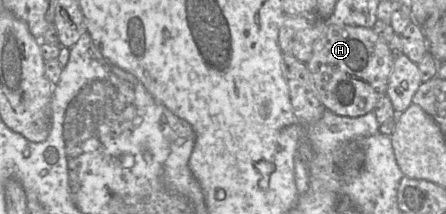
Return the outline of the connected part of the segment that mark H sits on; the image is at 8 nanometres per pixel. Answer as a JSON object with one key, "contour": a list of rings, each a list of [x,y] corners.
{"contour":[[[328,24],[324,34],[316,41],[307,68],[326,109],[340,116],[359,117],[374,111],[377,102],[387,95],[389,77],[395,59],[384,41],[372,28],[351,25]]]}

